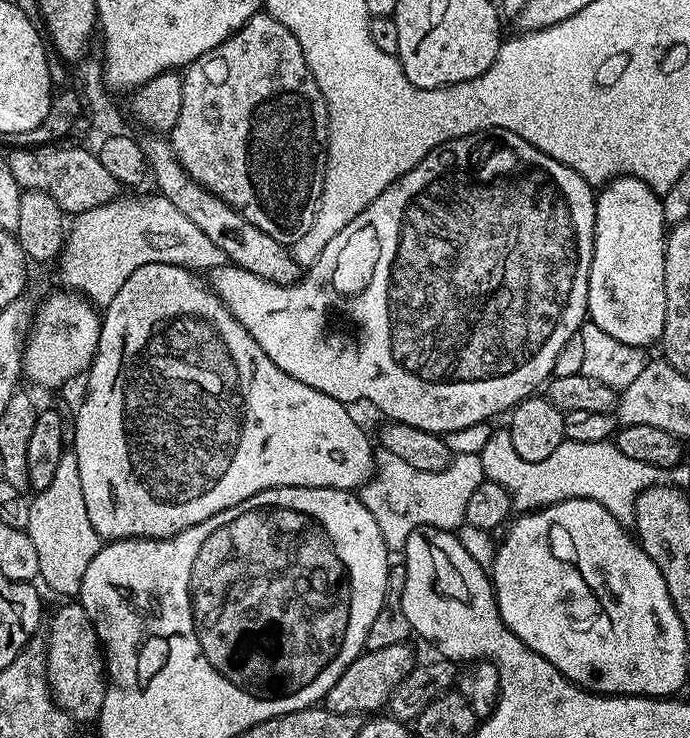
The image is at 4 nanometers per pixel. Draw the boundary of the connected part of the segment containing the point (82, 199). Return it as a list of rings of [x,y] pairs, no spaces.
[[[68,142],[43,144],[37,148],[13,147],[11,151],[7,153],[10,174],[18,178],[21,189],[26,192],[50,194],[50,198],[58,202],[58,206],[65,214],[94,210],[121,195],[121,181],[106,171],[106,166],[102,166],[95,151],[87,152],[84,148],[71,148]]]

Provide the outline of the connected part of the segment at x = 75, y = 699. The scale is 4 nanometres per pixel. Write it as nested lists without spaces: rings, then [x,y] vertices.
[[[64,602],[60,609],[52,616],[52,625],[46,631],[48,641],[48,653],[46,654],[46,666],[48,667],[48,685],[52,687],[52,698],[56,705],[66,714],[72,716],[73,721],[92,720],[99,721],[102,702],[106,698],[108,682],[106,679],[106,661],[102,651],[102,645],[94,626],[90,622],[90,614],[86,614],[79,602]]]

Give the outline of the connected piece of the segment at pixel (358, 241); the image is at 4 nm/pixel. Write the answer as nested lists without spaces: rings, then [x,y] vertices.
[[[493,128],[486,132],[475,132],[469,136],[451,140],[434,150],[430,150],[426,154],[426,158],[422,158],[422,162],[418,162],[418,166],[414,166],[409,172],[398,177],[390,186],[386,186],[386,190],[382,190],[382,194],[378,194],[378,198],[374,198],[374,202],[370,202],[370,206],[366,206],[366,210],[362,210],[362,214],[358,214],[358,218],[354,218],[354,222],[350,222],[341,232],[334,234],[334,238],[330,238],[330,242],[326,242],[326,250],[322,250],[322,254],[318,254],[318,258],[294,283],[275,284],[266,278],[258,278],[258,274],[250,274],[236,264],[230,263],[225,264],[223,268],[211,269],[207,273],[206,280],[212,291],[228,307],[232,317],[248,331],[250,338],[254,338],[254,342],[258,342],[258,346],[262,346],[262,350],[266,350],[266,358],[270,358],[270,362],[274,362],[274,366],[278,366],[278,370],[298,378],[298,382],[306,382],[306,386],[314,386],[314,390],[318,390],[322,394],[330,394],[330,398],[341,400],[346,405],[355,405],[355,400],[369,400],[389,421],[406,426],[418,426],[418,430],[445,434],[474,426],[475,423],[491,421],[491,416],[496,416],[499,412],[505,411],[504,413],[507,413],[517,404],[521,404],[526,397],[533,395],[539,389],[536,387],[540,383],[541,387],[552,376],[554,358],[558,358],[558,350],[562,350],[562,346],[566,346],[566,342],[570,342],[570,338],[579,333],[580,327],[584,324],[588,315],[588,275],[594,254],[597,199],[598,196],[593,185],[587,184],[577,172],[570,170],[570,166],[542,154],[542,150],[538,150],[538,146],[526,142],[526,138],[518,138],[518,134],[514,134],[510,130]]]

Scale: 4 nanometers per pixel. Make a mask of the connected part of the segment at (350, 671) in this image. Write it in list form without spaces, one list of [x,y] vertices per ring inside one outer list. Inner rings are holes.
[[[405,642],[398,646],[386,646],[383,650],[365,650],[360,657],[346,670],[342,670],[342,678],[330,686],[324,695],[323,707],[330,709],[334,714],[376,714],[387,705],[392,696],[394,686],[410,674],[410,670],[417,663],[418,657],[412,653],[411,643]]]

